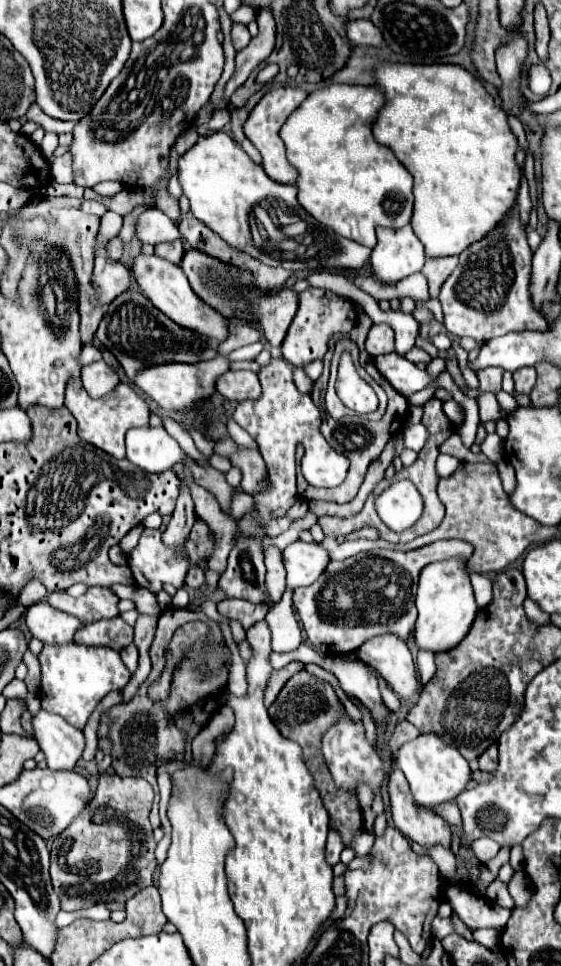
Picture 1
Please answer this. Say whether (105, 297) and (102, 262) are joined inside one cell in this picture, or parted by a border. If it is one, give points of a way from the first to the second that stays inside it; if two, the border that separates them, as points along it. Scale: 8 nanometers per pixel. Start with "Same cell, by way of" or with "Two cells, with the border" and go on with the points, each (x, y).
Same cell, by way of (105, 292), (97, 275)

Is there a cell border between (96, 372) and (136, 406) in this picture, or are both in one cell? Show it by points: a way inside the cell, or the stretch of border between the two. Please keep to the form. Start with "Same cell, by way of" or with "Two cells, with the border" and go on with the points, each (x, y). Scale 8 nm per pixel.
Two cells, with the border (80, 378), (85, 391), (92, 398), (101, 398), (103, 395), (107, 395), (120, 383)

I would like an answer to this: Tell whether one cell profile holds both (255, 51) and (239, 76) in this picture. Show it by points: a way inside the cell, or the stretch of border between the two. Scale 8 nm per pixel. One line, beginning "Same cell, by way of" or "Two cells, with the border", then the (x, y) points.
Same cell, by way of (249, 64)

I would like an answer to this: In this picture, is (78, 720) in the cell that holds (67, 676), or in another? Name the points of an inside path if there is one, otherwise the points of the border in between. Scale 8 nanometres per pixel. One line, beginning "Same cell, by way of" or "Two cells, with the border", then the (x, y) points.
Same cell, by way of (74, 699)

